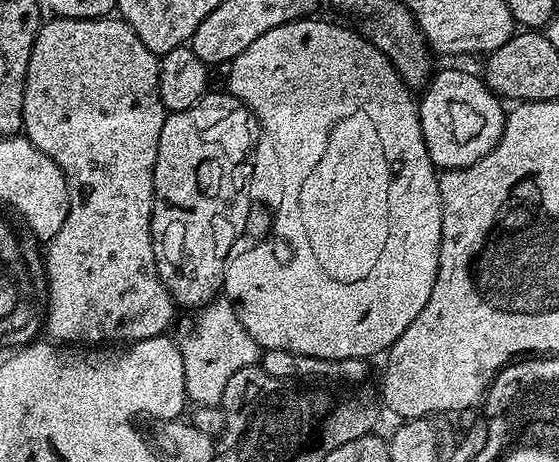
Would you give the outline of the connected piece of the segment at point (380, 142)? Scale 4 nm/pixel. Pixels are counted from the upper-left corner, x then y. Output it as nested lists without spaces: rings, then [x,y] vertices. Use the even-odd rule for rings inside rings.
[[[315,16],[299,19],[298,22],[286,22],[265,36],[257,36],[245,52],[232,58],[231,74],[225,79],[226,89],[234,98],[242,100],[248,111],[260,122],[262,133],[269,135],[283,162],[283,178],[287,178],[287,194],[283,210],[275,218],[275,226],[264,237],[264,242],[256,244],[252,250],[243,250],[228,261],[227,271],[223,273],[222,293],[235,306],[245,332],[263,350],[284,350],[301,356],[313,356],[321,360],[345,360],[362,358],[371,360],[374,354],[382,355],[390,350],[399,339],[401,332],[421,316],[421,308],[429,304],[429,292],[437,280],[439,267],[439,245],[441,244],[441,224],[443,223],[443,205],[439,191],[439,174],[431,163],[429,152],[425,148],[425,136],[421,132],[421,120],[416,95],[403,81],[386,56],[362,33],[354,34],[343,26],[334,26],[331,22],[318,22]]]

